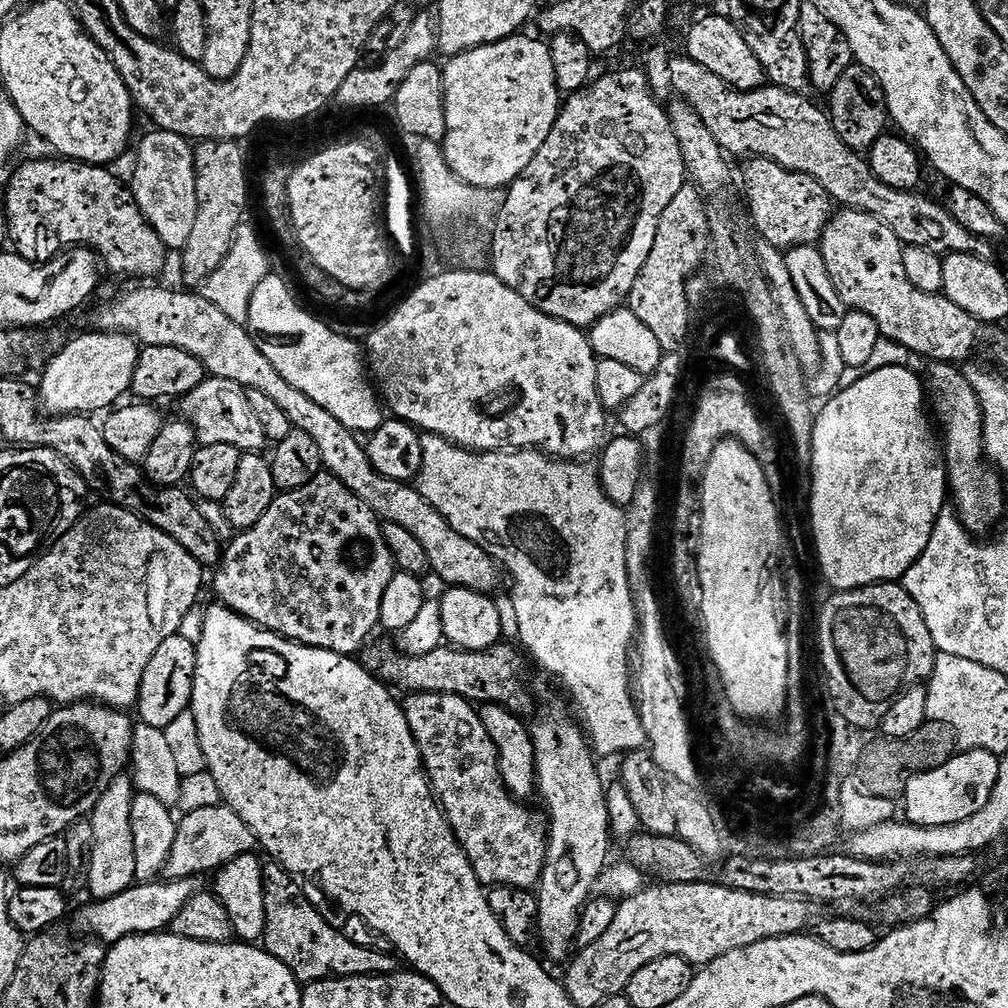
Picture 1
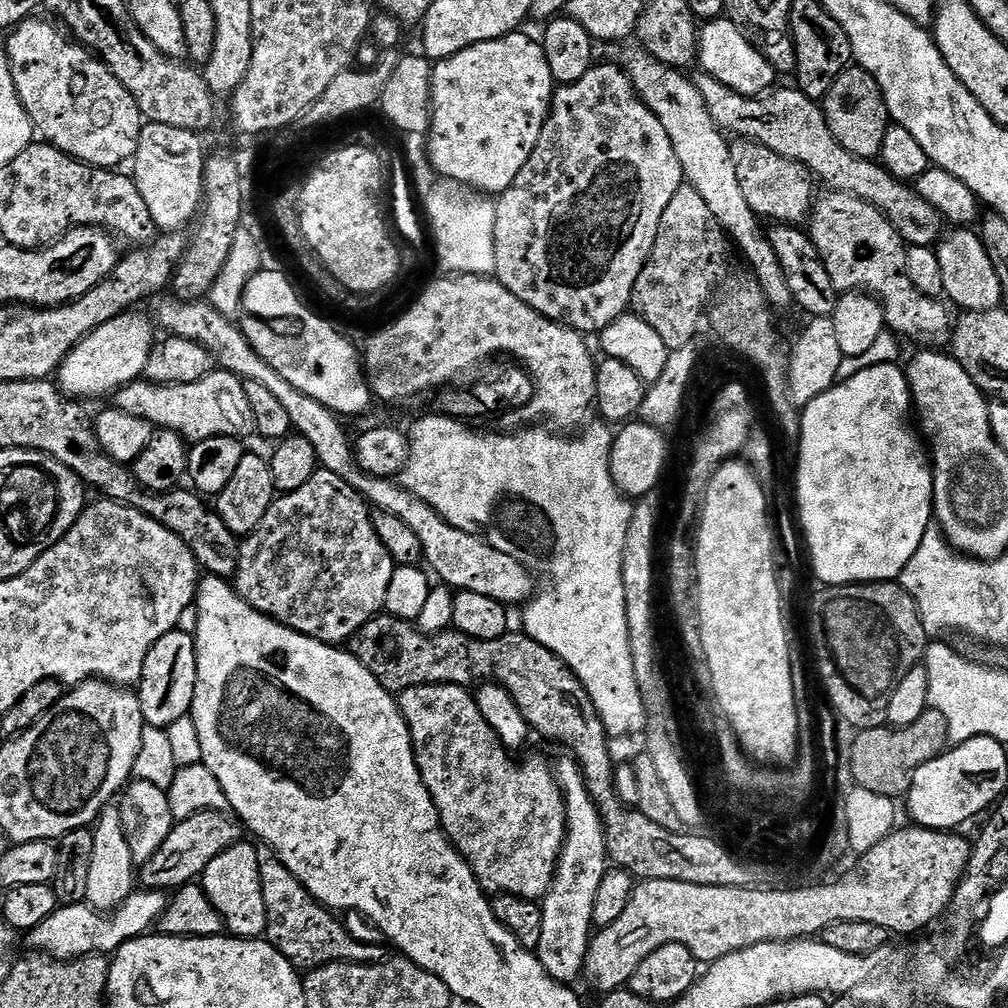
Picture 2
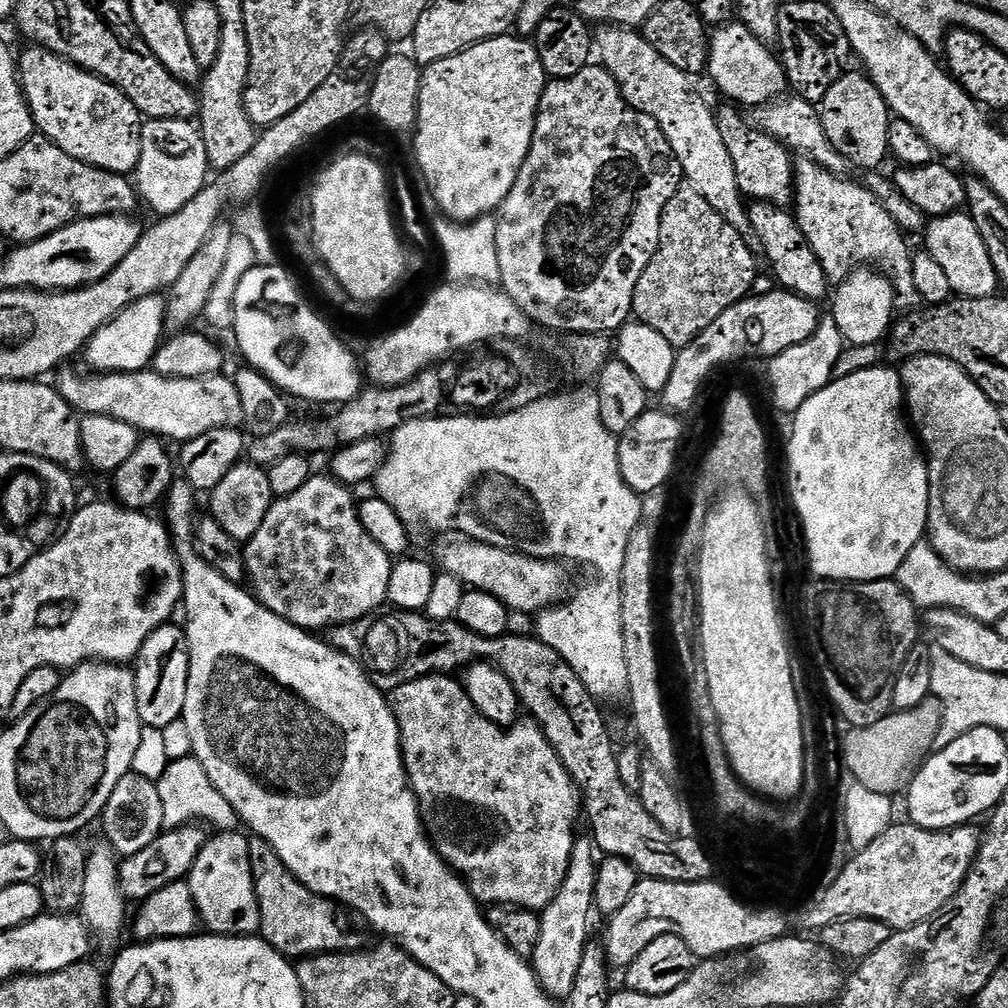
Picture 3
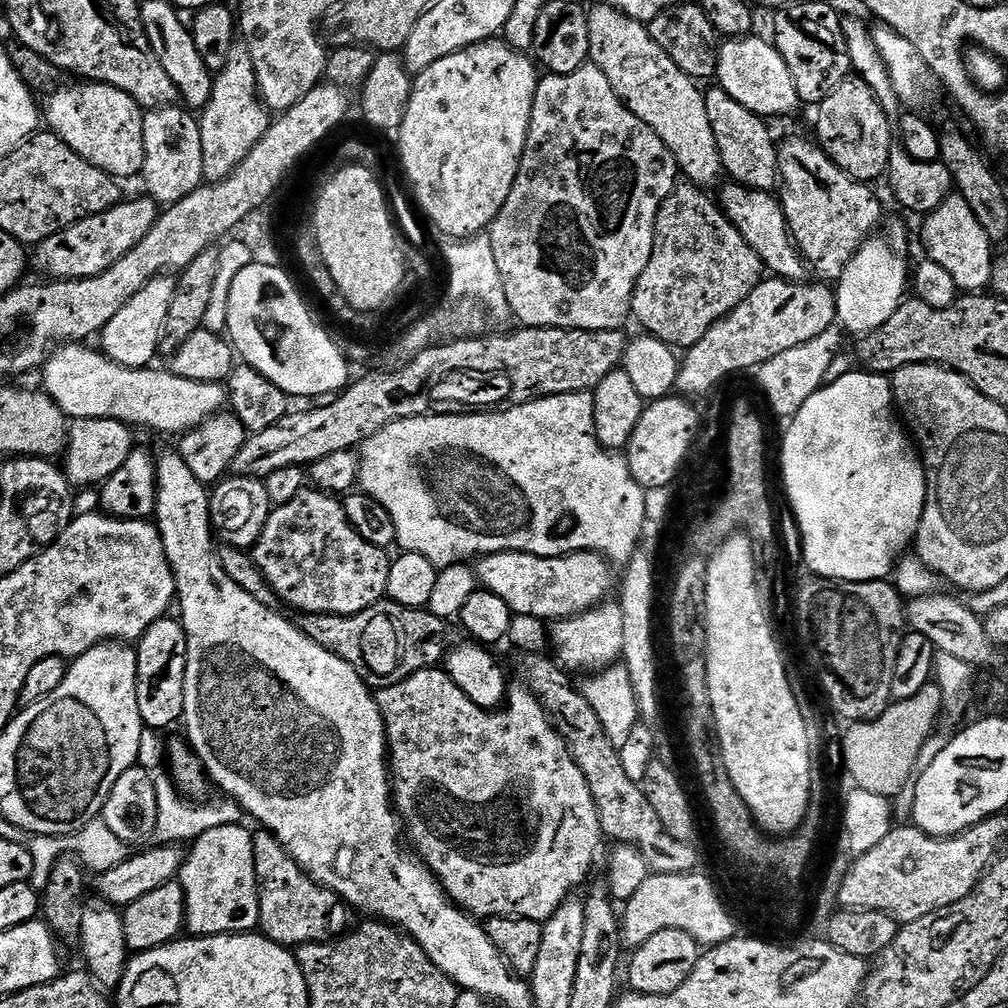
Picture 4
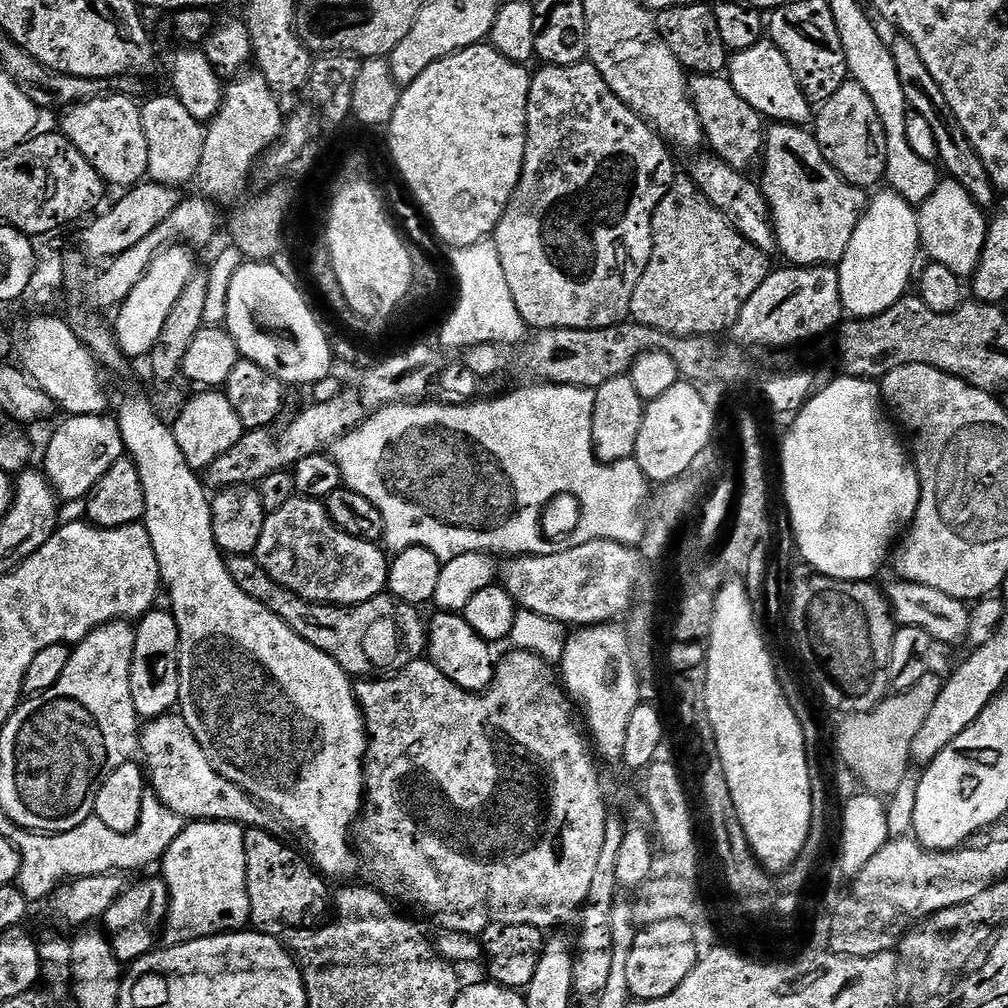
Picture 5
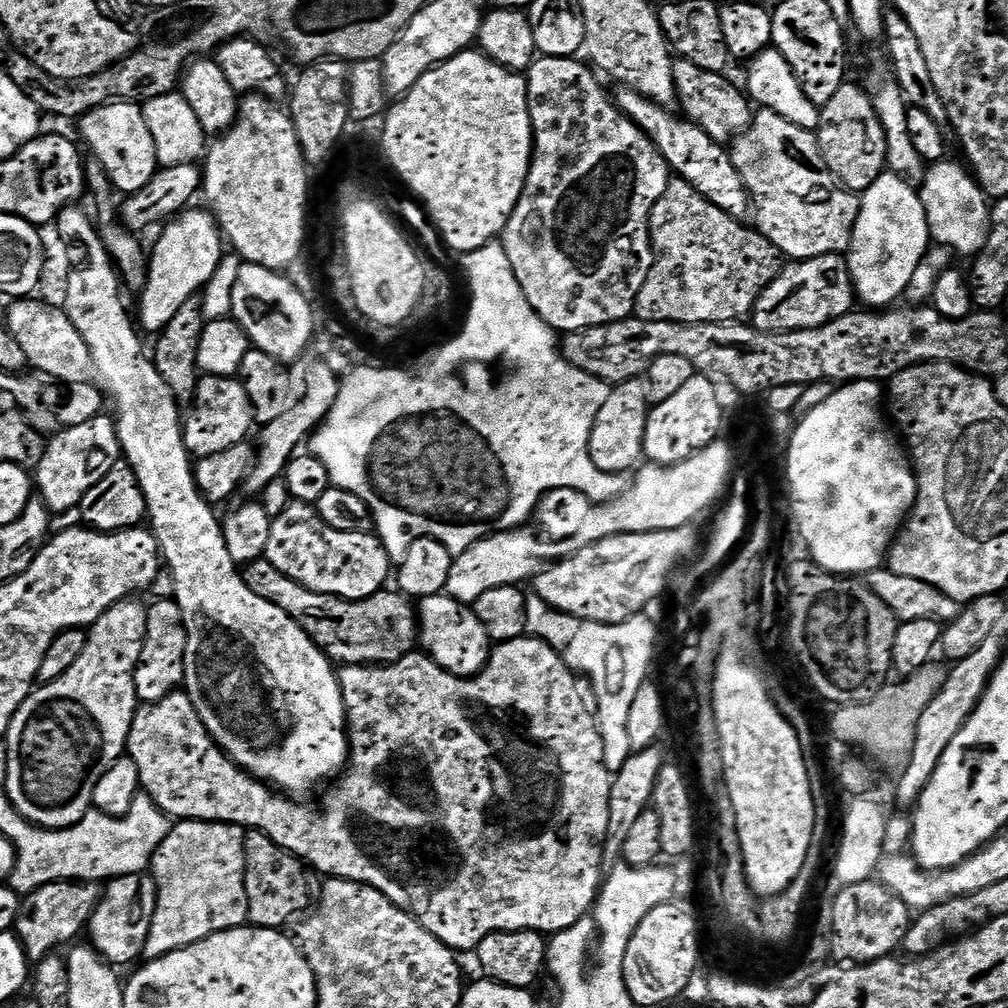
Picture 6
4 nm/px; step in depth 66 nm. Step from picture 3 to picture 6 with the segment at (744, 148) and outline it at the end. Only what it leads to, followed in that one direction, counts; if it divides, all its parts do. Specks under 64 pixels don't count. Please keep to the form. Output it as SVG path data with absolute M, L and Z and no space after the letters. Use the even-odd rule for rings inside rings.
M683 58L673 63L672 73L676 83L679 107L684 107L683 115L700 127L710 138L724 146L733 137L748 129L754 115L753 105L741 89L740 93L736 88L728 88L727 82L723 80L725 77L721 73L702 70L694 66L694 62Z

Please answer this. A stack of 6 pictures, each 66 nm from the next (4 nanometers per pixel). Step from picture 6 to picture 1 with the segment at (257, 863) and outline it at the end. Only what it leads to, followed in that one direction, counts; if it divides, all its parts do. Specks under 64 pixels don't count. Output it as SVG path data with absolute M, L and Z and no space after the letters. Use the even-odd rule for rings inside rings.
M268 862L263 865L265 890L265 932L263 947L282 966L291 970L301 985L307 986L315 980L327 980L333 976L382 976L397 971L397 957L375 952L355 944L343 936L299 888L297 877L287 872L281 864Z

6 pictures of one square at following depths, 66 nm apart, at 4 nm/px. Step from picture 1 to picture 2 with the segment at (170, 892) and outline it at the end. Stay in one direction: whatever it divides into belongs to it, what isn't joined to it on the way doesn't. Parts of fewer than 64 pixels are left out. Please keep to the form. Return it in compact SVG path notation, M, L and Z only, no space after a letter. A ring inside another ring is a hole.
M133 890L126 902L111 912L101 912L87 903L57 906L40 925L27 933L28 944L37 953L54 960L76 960L80 956L115 954L126 942L151 933L159 925L169 897L163 891Z

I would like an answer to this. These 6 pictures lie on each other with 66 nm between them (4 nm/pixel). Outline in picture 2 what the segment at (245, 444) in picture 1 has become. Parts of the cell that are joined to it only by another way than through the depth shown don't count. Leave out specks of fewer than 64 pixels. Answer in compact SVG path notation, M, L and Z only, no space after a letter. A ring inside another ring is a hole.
M214 370L206 374L206 378L198 378L198 382L186 382L185 385L149 384L141 378L115 393L114 406L134 418L142 418L157 429L168 428L177 432L188 442L219 436L244 438L253 427L243 381L223 370Z

